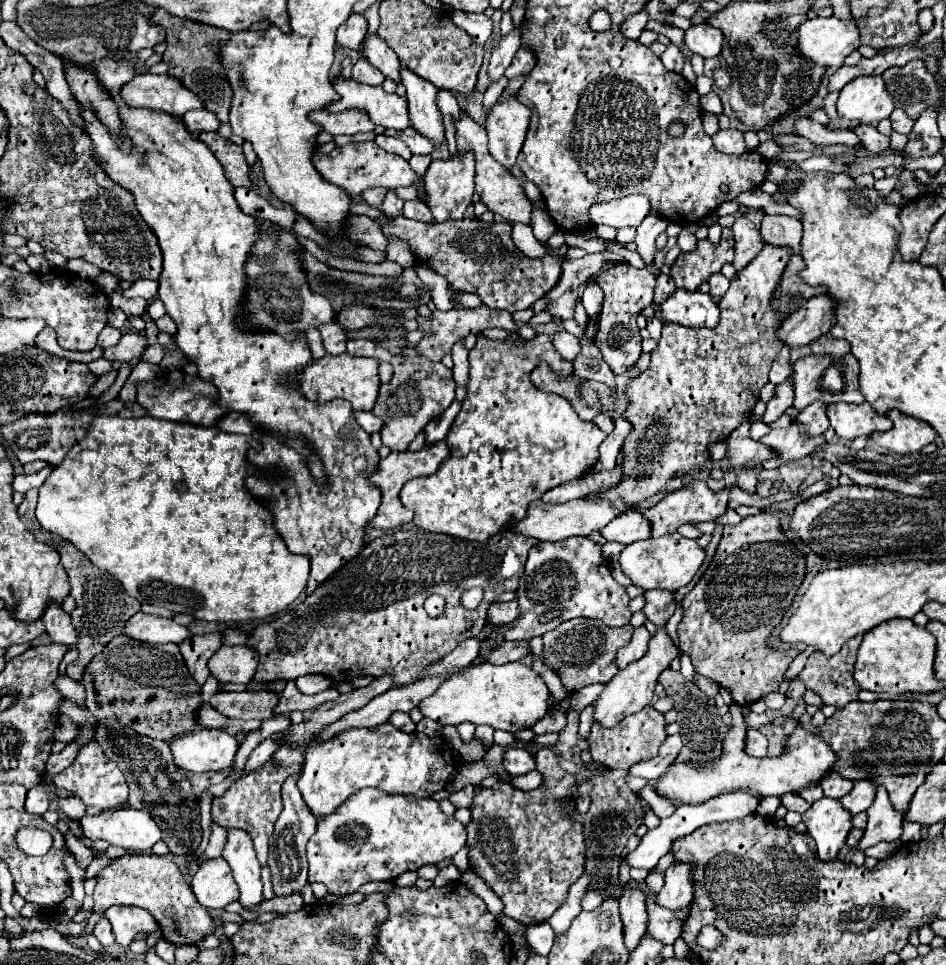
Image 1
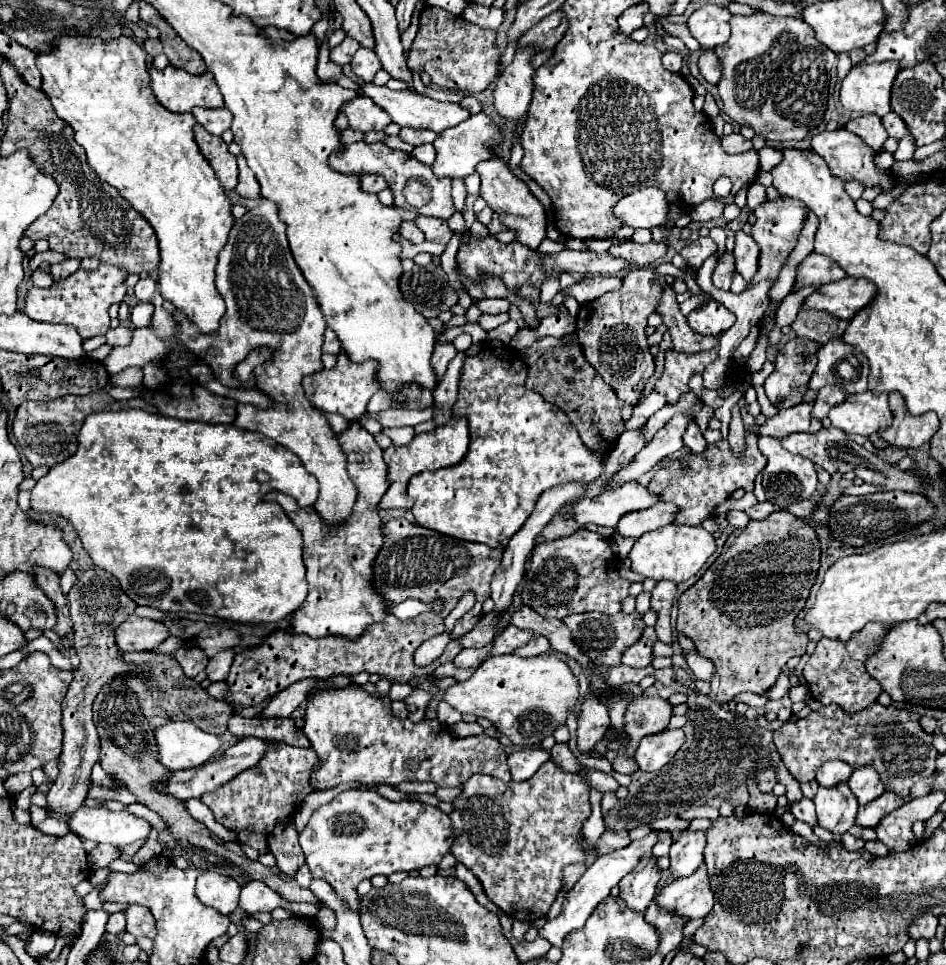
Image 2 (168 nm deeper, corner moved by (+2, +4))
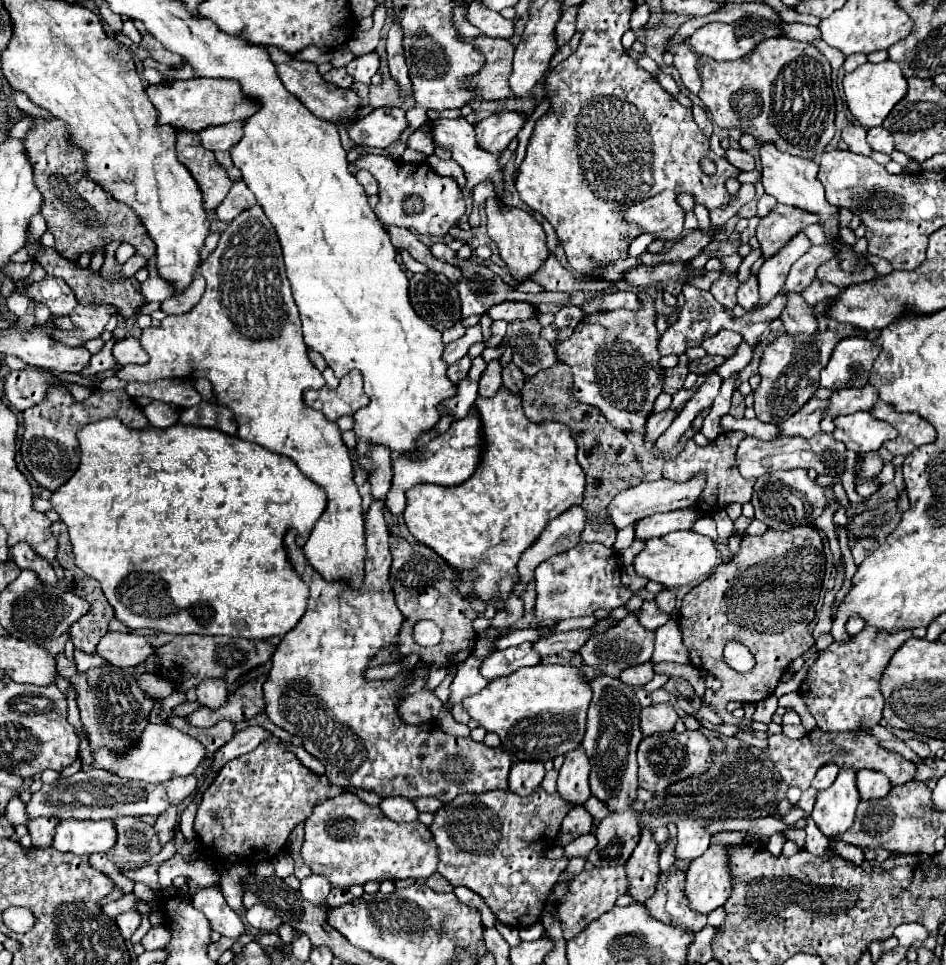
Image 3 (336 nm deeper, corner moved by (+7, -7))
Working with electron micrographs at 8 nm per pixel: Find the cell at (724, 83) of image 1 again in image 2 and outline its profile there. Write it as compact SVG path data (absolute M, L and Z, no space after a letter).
M705 50L701 56L699 56L699 70L703 74L703 78L709 82L709 84L717 84L721 80L721 74L723 74L723 64L721 60L715 56L713 50Z

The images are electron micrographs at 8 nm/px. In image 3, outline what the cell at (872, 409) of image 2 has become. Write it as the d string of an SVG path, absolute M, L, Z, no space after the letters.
M868 411L840 415L834 419L834 423L834 439L842 441L848 449L856 453L878 451L884 441L896 437L896 429L892 425L874 419Z

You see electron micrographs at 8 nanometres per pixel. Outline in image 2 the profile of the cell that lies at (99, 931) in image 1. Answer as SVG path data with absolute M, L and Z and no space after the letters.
M115 912L109 916L109 922L105 926L105 934L111 934L111 936L119 936L125 932L125 916L123 912Z

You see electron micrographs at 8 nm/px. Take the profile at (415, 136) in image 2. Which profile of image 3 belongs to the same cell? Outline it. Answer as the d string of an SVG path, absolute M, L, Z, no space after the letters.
M430 121L408 137L408 147L422 151L426 155L432 155L434 149L436 149L436 143L434 143L434 139L430 139L430 131L426 131L426 127L430 127Z

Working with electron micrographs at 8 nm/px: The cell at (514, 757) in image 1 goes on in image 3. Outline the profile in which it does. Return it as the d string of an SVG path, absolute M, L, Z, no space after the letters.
M518 761L510 771L510 791L516 795L530 795L544 779L544 765L538 761Z

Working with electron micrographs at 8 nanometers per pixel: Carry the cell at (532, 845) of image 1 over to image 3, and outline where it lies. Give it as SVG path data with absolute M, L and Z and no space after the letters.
M538 787L538 791L534 791L534 793L528 795L528 797L520 797L520 795L514 795L512 791L500 791L500 789L498 789L498 791L480 793L480 795L458 795L454 801L442 805L442 807L434 813L434 821L432 821L432 825L428 827L430 833L432 833L432 837L434 837L434 841L436 841L436 845L438 845L438 857L440 857L440 861L438 861L438 873L440 873L444 879L448 879L454 887L462 885L462 887L468 887L468 889L472 889L474 893L478 893L478 895L488 903L488 907L492 909L492 913L498 917L500 923L504 923L504 925L508 925L508 927L516 927L516 929L530 927L530 925L534 925L534 923L540 921L540 917L542 917L542 913L544 913L544 907L546 907L548 891L554 887L558 875L566 869L566 863L546 859L546 857L544 857L544 851L554 845L554 841L556 841L556 837L558 837L558 833L560 833L562 819L566 817L568 811L570 811L570 805L568 805L558 793L546 793L542 787Z

